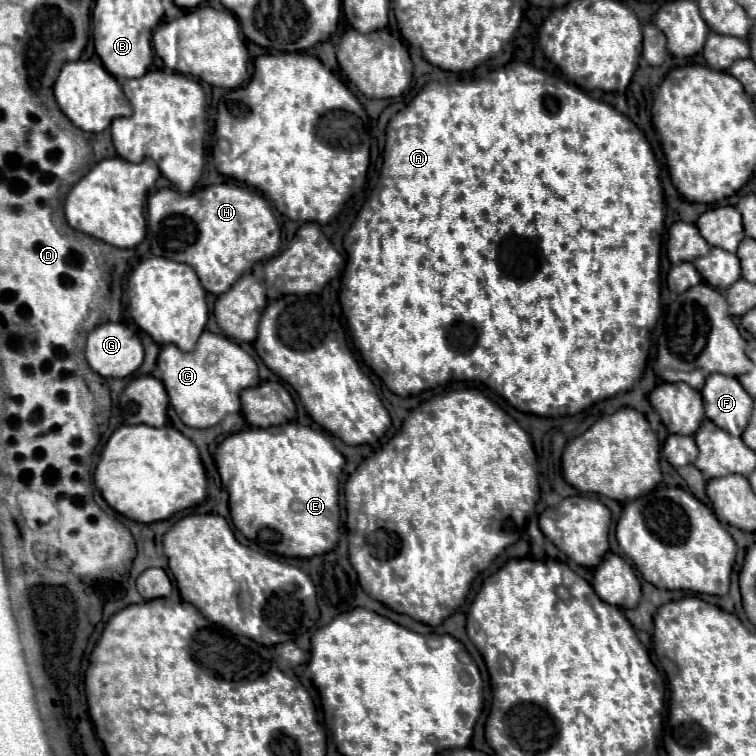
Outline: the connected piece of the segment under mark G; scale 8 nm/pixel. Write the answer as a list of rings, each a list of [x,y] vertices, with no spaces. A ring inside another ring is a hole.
[[[107,322],[87,336],[85,358],[103,378],[127,378],[143,364],[143,346],[129,326]]]

